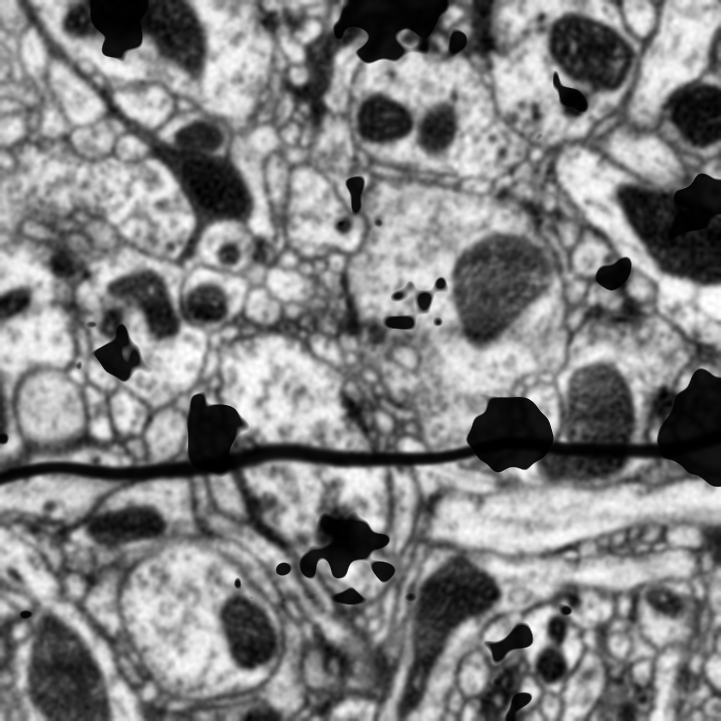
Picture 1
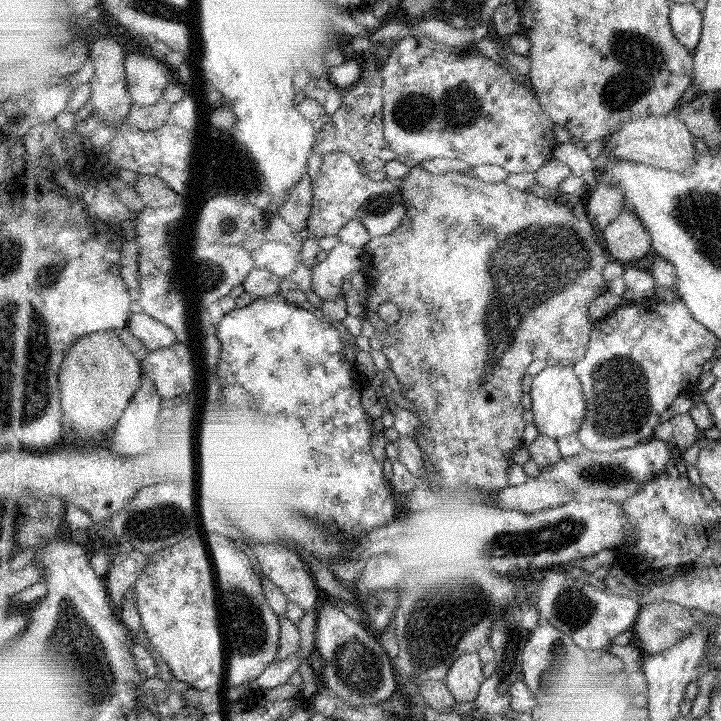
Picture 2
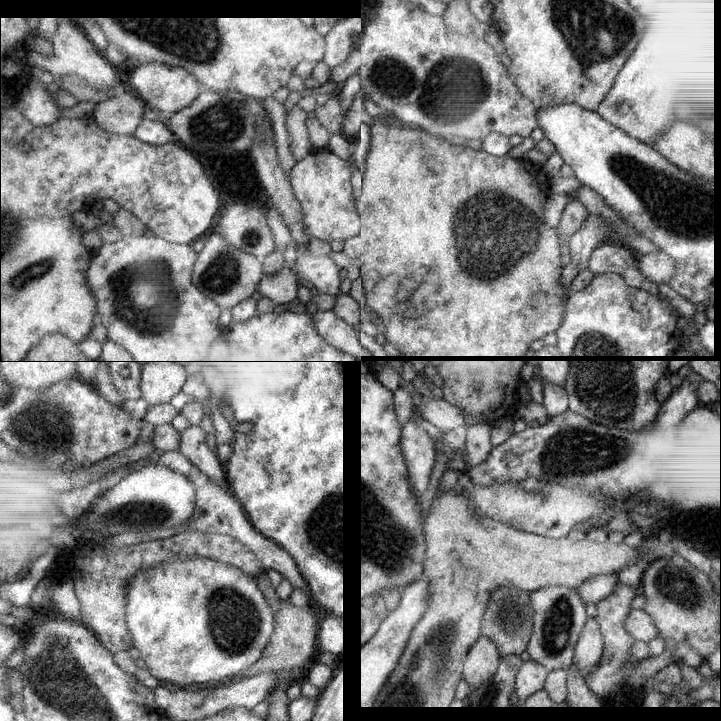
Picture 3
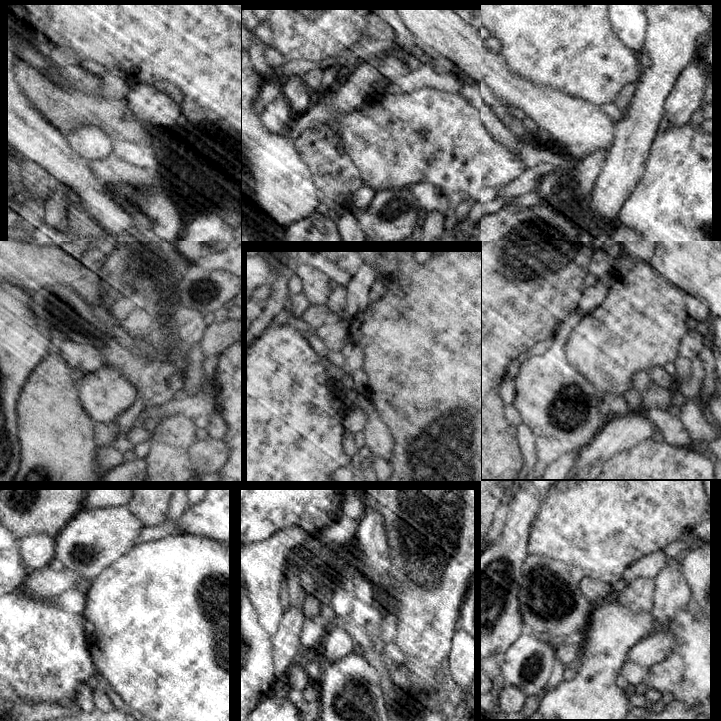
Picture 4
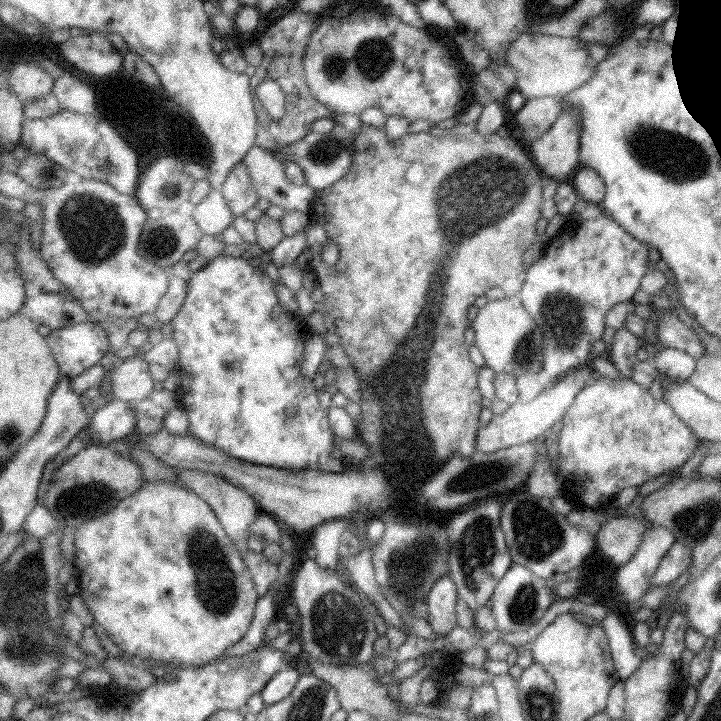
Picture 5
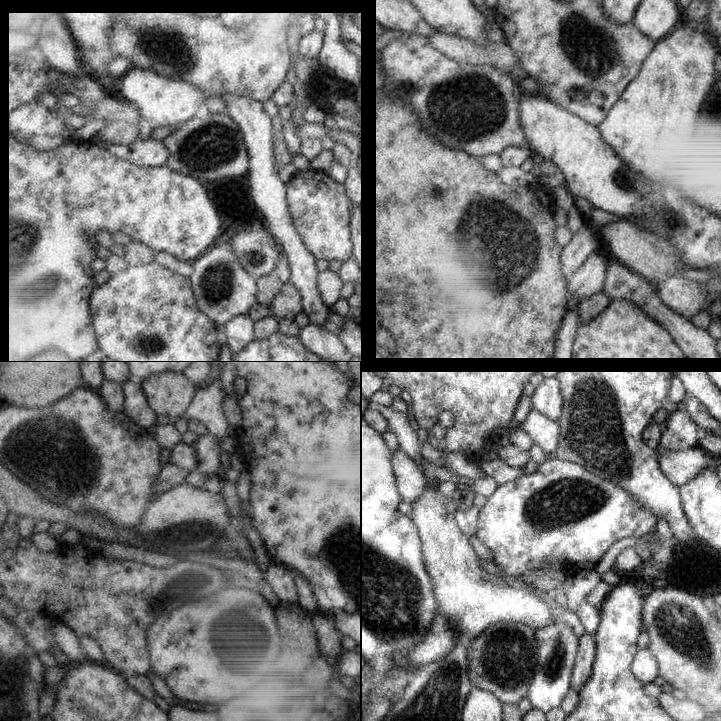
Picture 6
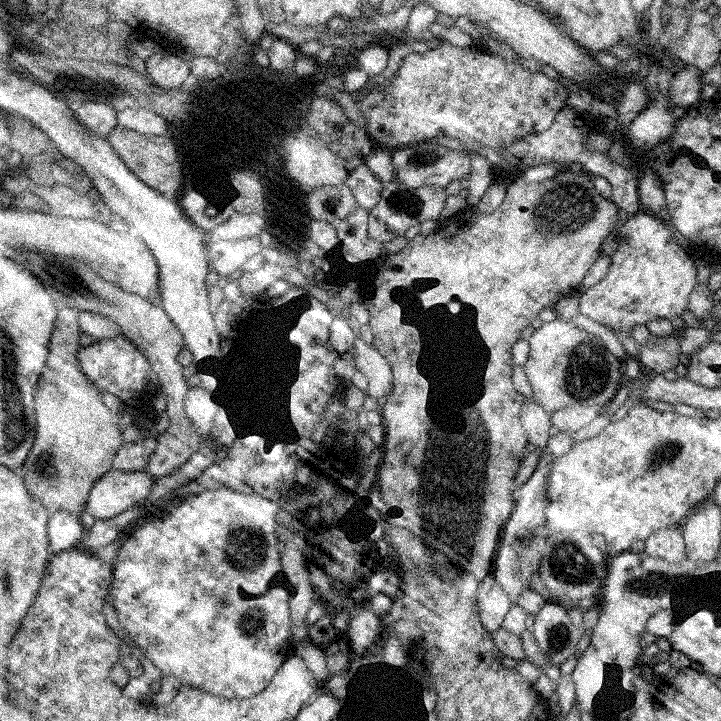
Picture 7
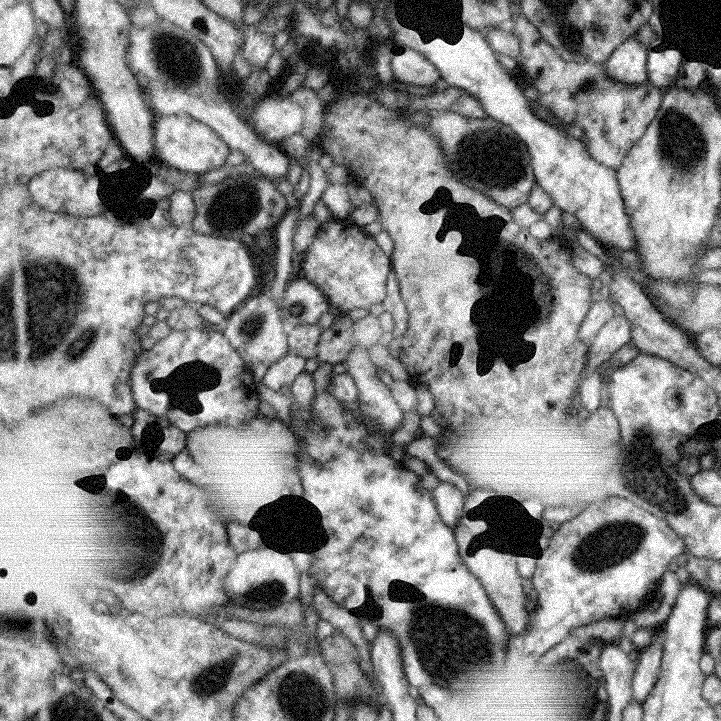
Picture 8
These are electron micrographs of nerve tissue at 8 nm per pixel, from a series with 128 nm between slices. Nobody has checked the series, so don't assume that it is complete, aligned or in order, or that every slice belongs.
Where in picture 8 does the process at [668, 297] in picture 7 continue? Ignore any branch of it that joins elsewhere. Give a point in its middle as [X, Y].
[660, 407]

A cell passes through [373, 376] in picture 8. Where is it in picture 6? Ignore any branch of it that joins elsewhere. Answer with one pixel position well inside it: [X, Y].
[269, 194]

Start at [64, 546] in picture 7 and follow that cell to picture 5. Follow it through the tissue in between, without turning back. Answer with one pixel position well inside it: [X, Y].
[15, 497]

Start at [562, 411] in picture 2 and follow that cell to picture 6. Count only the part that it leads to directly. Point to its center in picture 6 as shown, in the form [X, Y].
[549, 399]

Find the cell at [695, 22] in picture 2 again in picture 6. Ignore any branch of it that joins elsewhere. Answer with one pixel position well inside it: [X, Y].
[657, 17]

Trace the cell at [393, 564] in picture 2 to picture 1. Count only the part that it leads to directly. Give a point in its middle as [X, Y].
[406, 490]

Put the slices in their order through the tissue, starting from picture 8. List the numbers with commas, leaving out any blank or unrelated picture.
8, 6, 3, 1, 2, 5, 4, 7

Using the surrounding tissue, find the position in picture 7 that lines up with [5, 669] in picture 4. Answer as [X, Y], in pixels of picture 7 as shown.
[37, 630]

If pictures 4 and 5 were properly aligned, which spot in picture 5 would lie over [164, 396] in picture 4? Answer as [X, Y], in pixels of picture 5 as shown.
[126, 349]

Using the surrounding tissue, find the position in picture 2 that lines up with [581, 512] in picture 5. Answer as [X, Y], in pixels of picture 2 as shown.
[618, 586]

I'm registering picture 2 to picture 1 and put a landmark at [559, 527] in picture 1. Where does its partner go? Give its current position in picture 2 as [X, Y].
[566, 546]

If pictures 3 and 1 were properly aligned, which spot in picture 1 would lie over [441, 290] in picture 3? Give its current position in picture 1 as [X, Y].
[438, 331]

